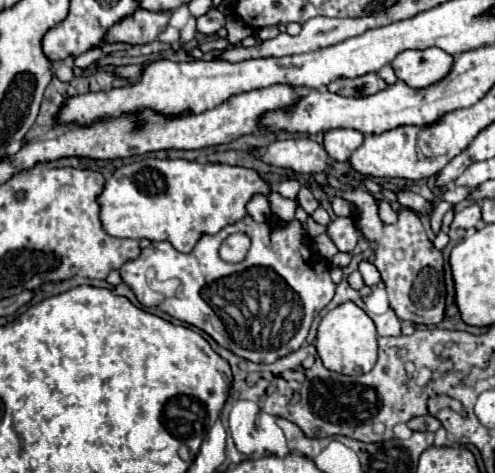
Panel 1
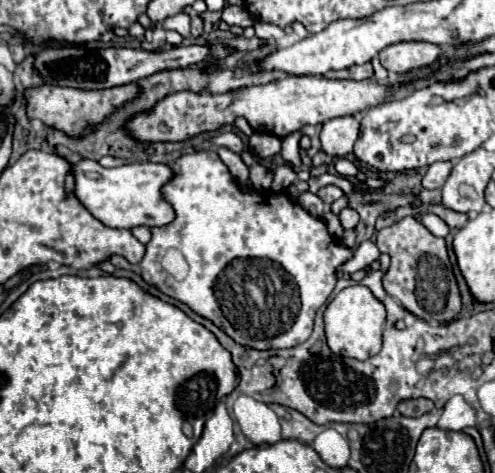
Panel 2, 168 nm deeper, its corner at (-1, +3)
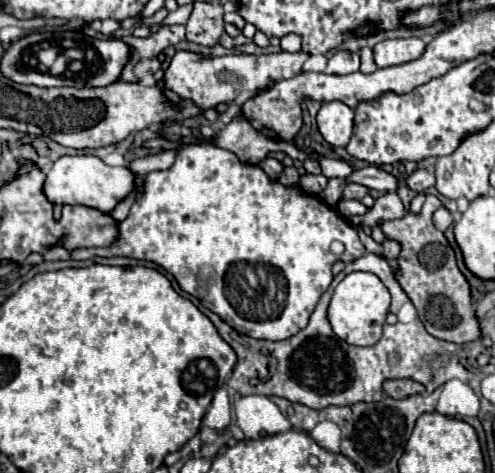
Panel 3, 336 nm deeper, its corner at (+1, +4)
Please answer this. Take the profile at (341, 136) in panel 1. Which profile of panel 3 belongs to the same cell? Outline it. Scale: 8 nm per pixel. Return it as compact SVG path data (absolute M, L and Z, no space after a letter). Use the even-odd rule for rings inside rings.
M340 101L324 103L318 111L318 131L332 147L346 147L354 131L354 111Z

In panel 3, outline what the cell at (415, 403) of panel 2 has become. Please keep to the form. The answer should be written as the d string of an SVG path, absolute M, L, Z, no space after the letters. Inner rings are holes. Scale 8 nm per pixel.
M400 379L400 381L384 381L384 393L394 397L394 399L402 399L402 397L410 397L410 395L418 395L424 393L426 389L410 379Z

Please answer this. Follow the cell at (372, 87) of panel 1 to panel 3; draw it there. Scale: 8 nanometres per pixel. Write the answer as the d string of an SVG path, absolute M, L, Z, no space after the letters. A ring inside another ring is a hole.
M336 51L324 69L324 73L334 73L334 75L350 75L360 69L360 55L350 53L350 51Z

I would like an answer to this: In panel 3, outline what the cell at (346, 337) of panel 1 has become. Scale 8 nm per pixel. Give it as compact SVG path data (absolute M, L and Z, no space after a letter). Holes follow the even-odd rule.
M358 271L358 273L346 275L334 289L334 295L328 307L328 321L334 329L334 335L340 341L346 341L358 347L370 347L370 345L376 345L382 337L382 327L388 315L388 307L390 307L390 293L382 285L382 281L372 273Z

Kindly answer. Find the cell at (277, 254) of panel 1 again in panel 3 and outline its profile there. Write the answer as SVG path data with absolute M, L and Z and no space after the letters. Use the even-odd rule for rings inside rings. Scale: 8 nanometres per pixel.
M188 145L176 155L170 169L148 173L128 219L118 225L120 239L112 247L76 249L72 259L130 257L154 261L178 281L184 293L196 297L226 325L264 341L284 341L306 329L320 295L332 283L332 265L338 259L352 261L366 253L358 231L320 197L302 193L296 187L284 187L280 181L272 181L258 165L246 165L234 153L214 145ZM334 241L342 241L342 255L330 251Z

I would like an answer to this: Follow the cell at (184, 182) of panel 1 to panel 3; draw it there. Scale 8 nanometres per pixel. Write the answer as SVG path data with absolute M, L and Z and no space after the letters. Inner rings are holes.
M94 155L60 157L46 175L44 193L52 203L86 205L102 213L112 213L116 205L136 189L136 175L128 167L110 167Z

